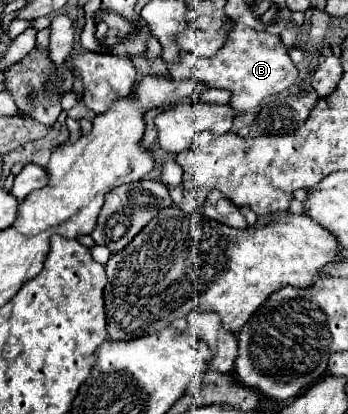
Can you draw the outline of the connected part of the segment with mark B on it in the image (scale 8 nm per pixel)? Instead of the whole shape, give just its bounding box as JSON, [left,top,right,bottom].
[170,23,298,111]

